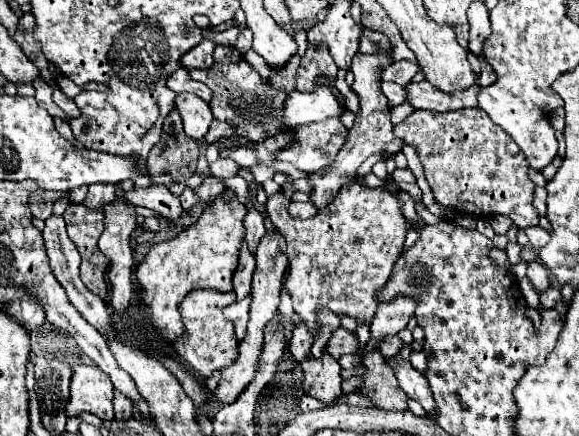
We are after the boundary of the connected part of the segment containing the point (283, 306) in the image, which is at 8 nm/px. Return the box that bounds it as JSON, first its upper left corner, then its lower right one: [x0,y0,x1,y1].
[278,286,294,317]

